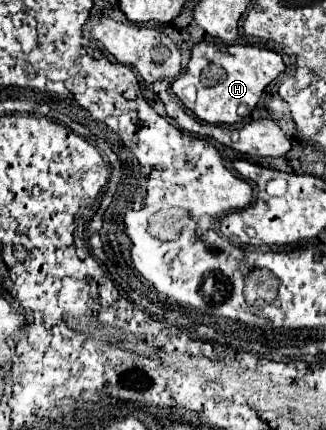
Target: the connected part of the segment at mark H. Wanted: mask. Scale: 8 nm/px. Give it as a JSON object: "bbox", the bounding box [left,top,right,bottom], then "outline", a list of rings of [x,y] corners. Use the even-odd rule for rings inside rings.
{"bbox":[173,40,285,124],"outline":[[[203,40],[191,50],[191,60],[183,76],[173,80],[175,96],[189,108],[197,118],[209,124],[237,124],[241,122],[259,102],[261,92],[273,82],[285,64],[281,54],[242,44],[219,46]]]}

